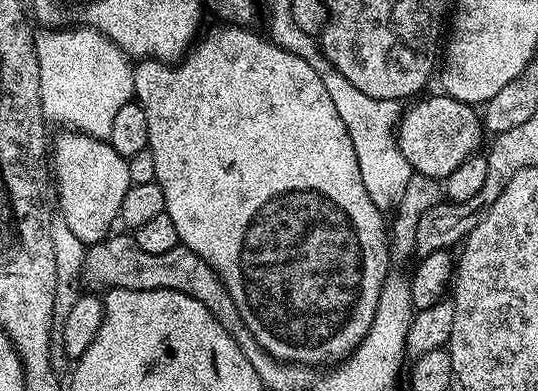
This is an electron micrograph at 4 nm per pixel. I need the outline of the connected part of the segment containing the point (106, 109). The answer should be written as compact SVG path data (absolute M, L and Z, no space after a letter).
M54 27L39 32L34 39L40 63L40 99L42 115L47 122L66 125L67 130L87 133L90 137L109 138L112 122L124 103L135 100L134 65L121 47L112 43L102 33L85 27Z

